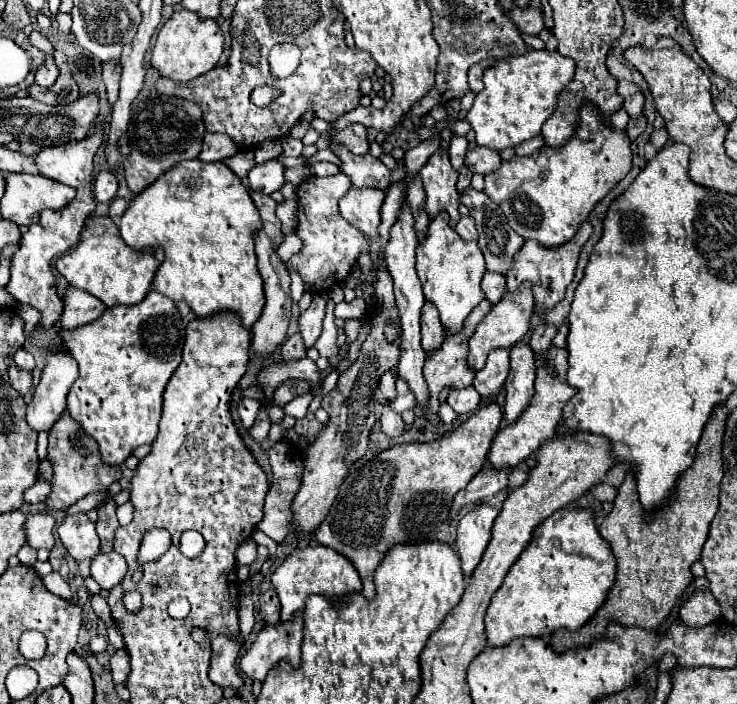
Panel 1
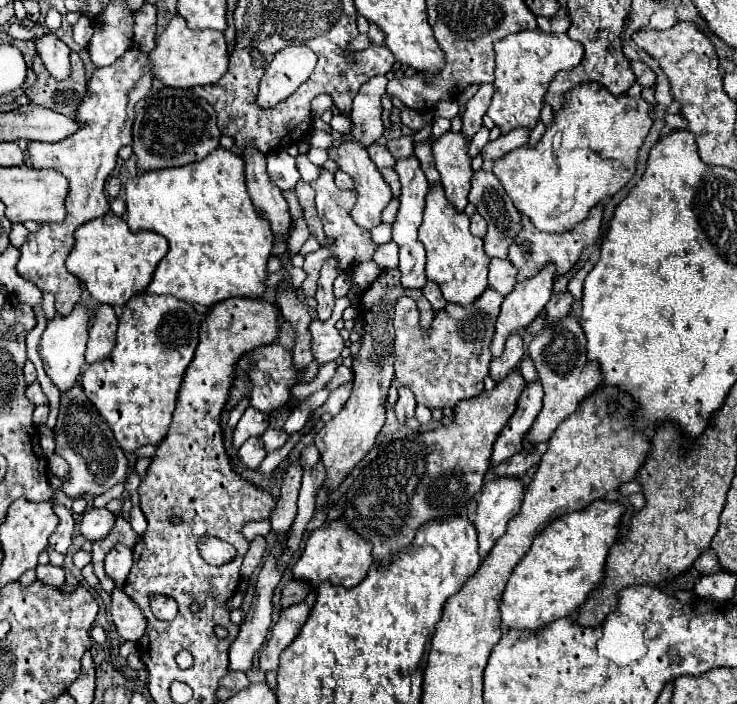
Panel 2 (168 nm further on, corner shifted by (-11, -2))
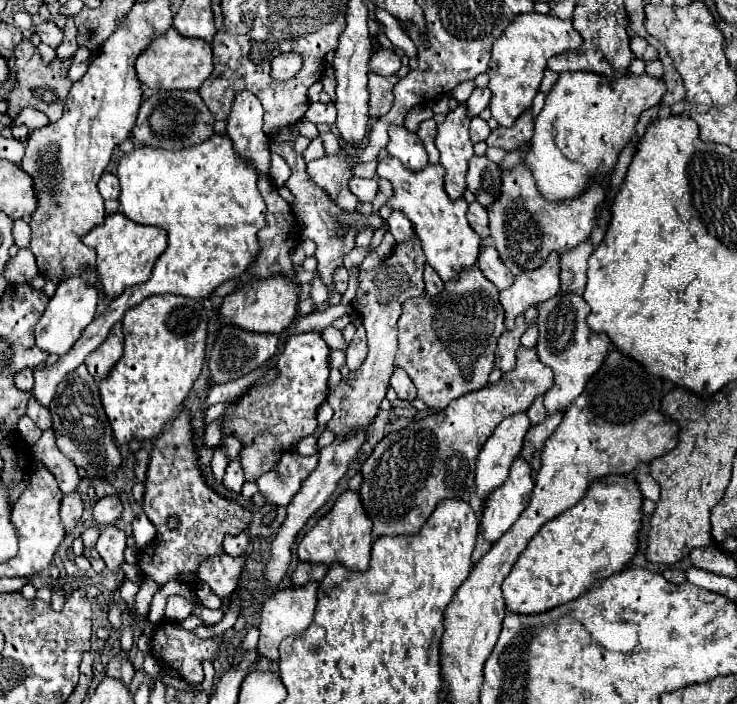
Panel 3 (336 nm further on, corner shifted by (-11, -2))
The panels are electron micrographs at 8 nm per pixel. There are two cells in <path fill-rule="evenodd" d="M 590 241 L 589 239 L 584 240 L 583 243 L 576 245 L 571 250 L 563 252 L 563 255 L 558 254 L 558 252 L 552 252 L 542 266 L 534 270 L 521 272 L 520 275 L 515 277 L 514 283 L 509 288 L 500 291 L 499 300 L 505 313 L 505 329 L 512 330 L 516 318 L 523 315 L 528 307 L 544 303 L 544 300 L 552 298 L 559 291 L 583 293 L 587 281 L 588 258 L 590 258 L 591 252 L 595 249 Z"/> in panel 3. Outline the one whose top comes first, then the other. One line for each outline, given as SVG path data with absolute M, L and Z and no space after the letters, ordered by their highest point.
M584 240L576 247L563 252L560 259L561 292L582 294L587 281L587 263L594 246L591 240Z
M552 252L542 266L521 272L509 288L500 291L499 300L504 309L505 329L512 330L515 320L528 307L544 303L560 291L561 254Z

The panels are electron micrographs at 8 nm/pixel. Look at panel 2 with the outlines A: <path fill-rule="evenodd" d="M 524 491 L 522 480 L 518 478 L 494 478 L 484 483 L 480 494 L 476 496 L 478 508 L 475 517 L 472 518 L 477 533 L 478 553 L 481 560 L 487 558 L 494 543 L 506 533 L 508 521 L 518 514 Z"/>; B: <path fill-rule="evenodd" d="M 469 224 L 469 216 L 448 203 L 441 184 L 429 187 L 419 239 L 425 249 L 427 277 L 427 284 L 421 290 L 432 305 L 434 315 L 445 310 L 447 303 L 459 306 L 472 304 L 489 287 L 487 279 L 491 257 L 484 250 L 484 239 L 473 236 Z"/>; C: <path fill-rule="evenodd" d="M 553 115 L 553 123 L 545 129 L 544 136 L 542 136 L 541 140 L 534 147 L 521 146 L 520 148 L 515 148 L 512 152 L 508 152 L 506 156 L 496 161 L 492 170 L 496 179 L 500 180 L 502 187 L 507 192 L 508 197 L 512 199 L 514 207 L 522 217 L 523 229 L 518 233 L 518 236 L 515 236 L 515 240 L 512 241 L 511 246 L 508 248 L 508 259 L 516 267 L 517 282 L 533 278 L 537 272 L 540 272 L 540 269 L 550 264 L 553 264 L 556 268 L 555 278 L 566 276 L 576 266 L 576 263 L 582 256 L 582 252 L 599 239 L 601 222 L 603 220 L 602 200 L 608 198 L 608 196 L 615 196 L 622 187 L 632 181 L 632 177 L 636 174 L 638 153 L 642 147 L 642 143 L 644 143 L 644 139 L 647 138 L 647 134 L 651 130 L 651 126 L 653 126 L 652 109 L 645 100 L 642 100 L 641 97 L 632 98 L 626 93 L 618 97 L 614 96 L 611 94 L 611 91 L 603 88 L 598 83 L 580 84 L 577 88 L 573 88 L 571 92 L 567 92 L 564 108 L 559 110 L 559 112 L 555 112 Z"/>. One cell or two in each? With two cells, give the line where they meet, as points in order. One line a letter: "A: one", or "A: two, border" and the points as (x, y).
A: one
B: two, border (427, 281), (433, 281), (439, 287), (446, 303)
C: two, border (601, 203), (599, 202), (581, 222), (564, 232), (538, 229), (523, 214), (521, 215)

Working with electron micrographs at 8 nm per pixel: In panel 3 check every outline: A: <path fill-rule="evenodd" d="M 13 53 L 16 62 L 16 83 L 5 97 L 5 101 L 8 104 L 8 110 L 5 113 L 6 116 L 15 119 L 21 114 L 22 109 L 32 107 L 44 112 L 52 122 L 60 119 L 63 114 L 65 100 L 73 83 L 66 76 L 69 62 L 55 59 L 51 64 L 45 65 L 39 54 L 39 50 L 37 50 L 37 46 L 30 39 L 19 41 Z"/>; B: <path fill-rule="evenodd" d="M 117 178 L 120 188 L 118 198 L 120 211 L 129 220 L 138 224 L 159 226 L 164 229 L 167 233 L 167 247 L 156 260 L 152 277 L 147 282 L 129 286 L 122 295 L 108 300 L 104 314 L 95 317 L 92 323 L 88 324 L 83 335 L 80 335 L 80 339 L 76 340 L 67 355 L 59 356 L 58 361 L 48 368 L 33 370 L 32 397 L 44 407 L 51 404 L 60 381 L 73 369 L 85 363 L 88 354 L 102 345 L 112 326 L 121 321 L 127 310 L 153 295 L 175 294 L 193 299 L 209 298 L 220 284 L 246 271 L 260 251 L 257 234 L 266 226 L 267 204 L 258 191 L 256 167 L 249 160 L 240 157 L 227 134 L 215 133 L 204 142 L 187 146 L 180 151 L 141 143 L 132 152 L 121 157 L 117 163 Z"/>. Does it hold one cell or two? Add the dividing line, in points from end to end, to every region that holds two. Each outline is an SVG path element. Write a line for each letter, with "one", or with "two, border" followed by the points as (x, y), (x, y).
A: one
B: one

